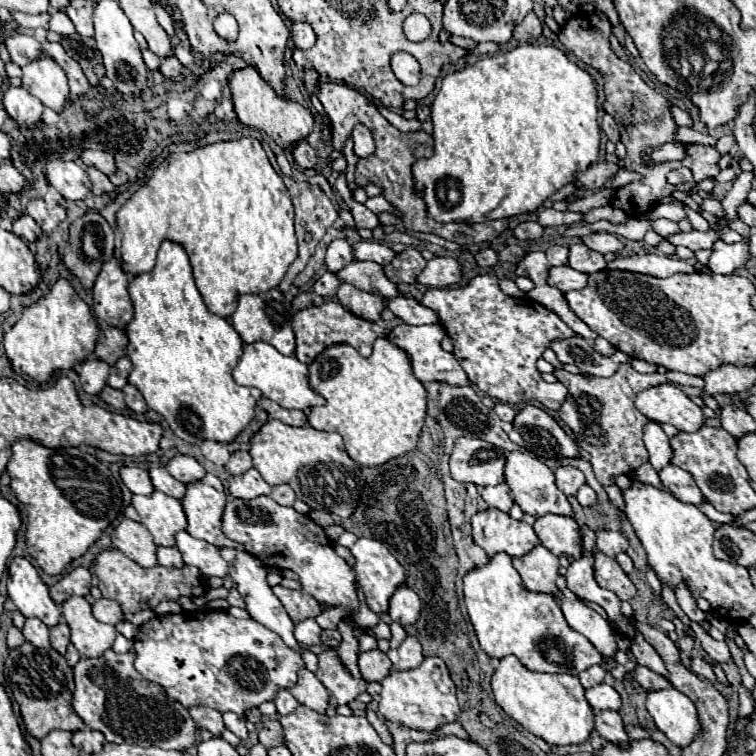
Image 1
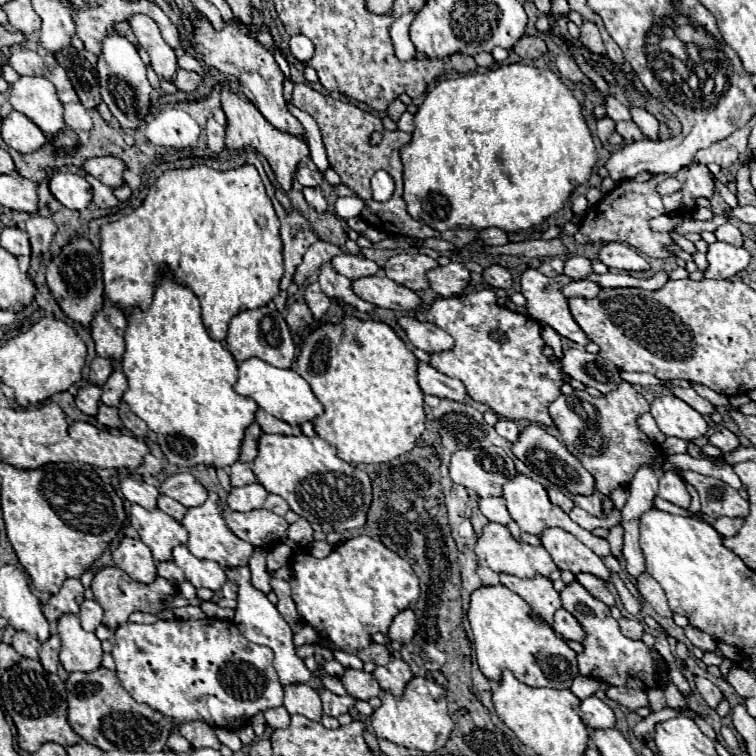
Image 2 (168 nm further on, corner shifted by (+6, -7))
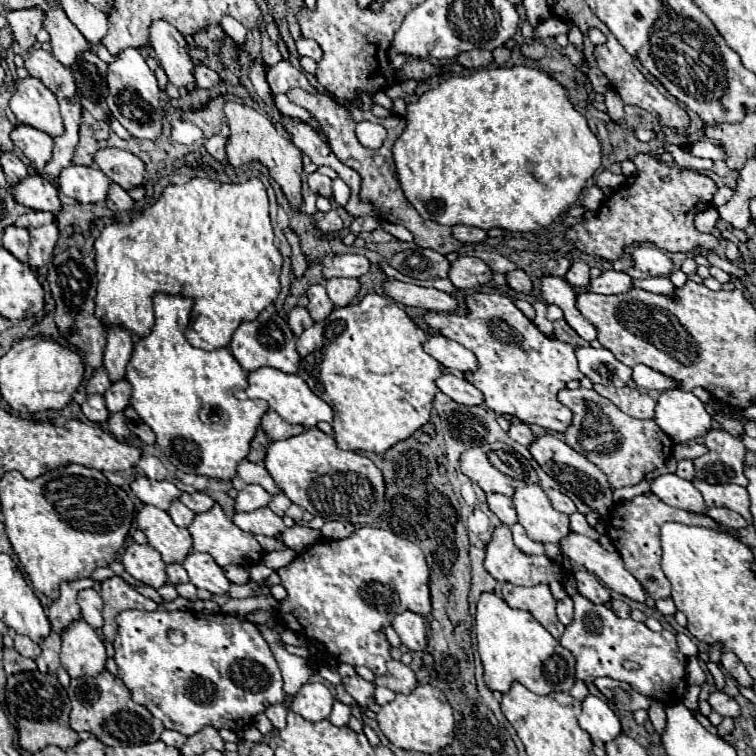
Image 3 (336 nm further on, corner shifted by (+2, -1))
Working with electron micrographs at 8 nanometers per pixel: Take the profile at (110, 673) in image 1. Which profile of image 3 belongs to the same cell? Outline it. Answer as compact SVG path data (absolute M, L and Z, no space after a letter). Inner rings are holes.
M102 670L98 676L74 678L70 682L68 696L72 702L72 730L90 732L106 746L138 746L146 742L156 742L164 732L164 724L158 718L154 718L146 706L132 702L130 690L120 678L112 676L108 670Z

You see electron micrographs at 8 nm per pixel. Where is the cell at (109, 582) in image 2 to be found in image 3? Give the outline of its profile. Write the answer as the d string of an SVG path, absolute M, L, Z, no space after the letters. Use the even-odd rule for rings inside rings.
M112 576L106 578L102 582L102 590L100 596L104 600L104 638L106 640L114 640L116 636L116 616L124 610L134 610L134 608L142 608L142 610L156 610L158 604L146 596L142 596L136 588L132 588L130 584L124 582L124 578L120 576Z

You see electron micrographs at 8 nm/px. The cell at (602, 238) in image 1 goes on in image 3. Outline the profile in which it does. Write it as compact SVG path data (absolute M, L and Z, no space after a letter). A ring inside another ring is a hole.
M634 246L630 256L632 256L632 266L650 276L666 276L674 268L672 260L654 246L652 248L650 246Z

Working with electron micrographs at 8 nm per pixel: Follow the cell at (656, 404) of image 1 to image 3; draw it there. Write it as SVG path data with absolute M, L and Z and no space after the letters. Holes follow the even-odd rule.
M664 390L656 404L656 424L676 444L704 436L712 428L712 416L704 404L684 390Z

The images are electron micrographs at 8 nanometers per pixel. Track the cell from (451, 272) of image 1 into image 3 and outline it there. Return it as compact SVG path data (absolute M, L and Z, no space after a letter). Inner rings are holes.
M460 256L450 264L448 278L454 284L454 288L470 290L492 280L492 270L480 258Z

